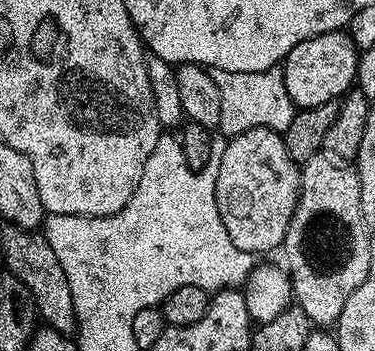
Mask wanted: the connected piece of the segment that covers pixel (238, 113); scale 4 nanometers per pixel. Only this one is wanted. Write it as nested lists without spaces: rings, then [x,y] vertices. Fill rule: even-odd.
[[[278,67],[264,72],[214,70],[213,75],[221,94],[221,122],[218,131],[224,132],[224,137],[240,136],[250,128],[272,128],[280,134],[287,131],[297,109],[289,98],[289,90],[285,90],[285,78]]]

